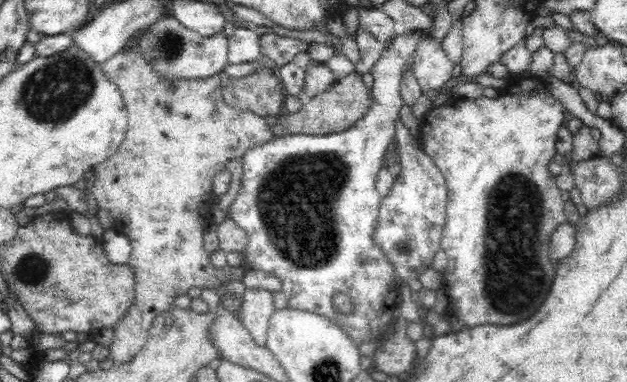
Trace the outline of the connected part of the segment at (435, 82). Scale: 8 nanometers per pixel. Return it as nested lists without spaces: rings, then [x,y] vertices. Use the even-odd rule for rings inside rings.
[[[426,37],[420,41],[420,49],[412,67],[424,95],[440,91],[454,77],[454,63],[446,57],[442,45],[436,39]]]

